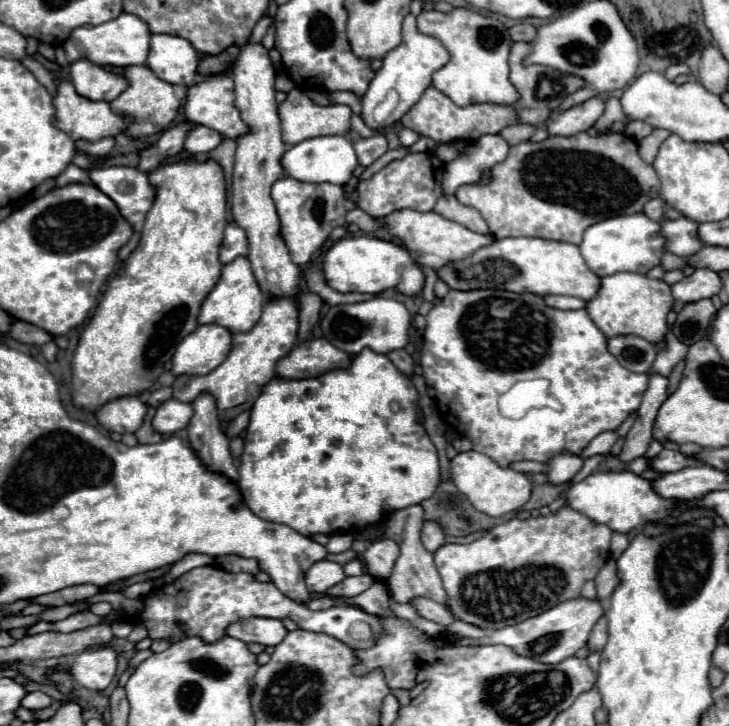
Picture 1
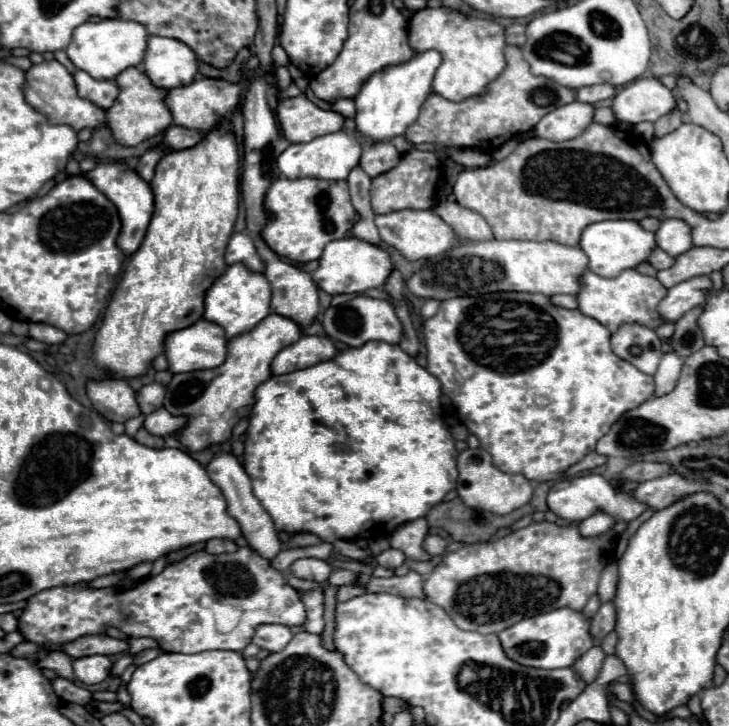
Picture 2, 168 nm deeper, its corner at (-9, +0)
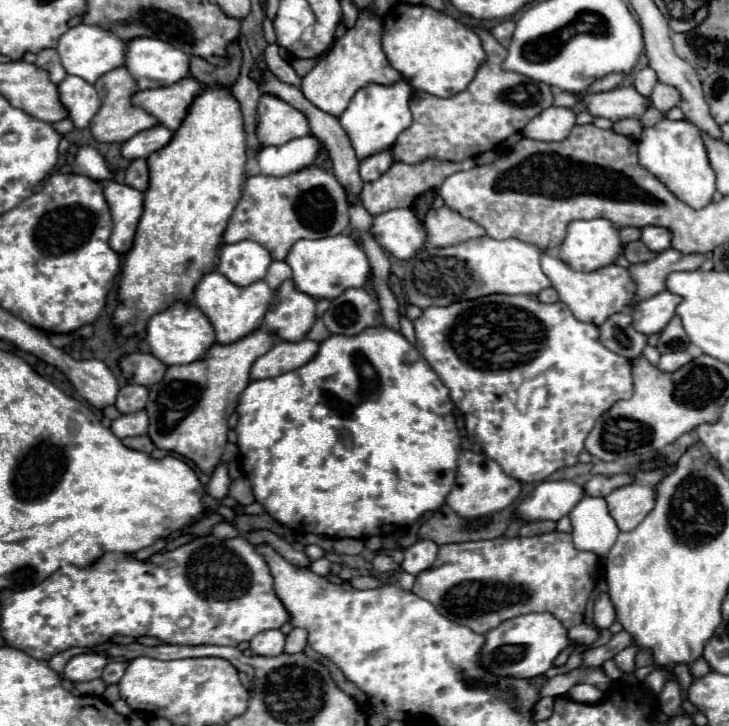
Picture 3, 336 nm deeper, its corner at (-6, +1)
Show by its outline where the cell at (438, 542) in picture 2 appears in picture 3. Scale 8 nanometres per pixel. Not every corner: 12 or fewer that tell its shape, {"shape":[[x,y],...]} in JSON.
{"shape":[[418,540],[404,550],[400,570],[420,574],[436,560],[438,546]]}

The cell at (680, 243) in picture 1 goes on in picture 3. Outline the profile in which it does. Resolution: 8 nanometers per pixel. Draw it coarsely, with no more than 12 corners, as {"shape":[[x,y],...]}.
{"shape":[[660,226],[642,228],[640,242],[652,252],[670,248],[672,234]]}

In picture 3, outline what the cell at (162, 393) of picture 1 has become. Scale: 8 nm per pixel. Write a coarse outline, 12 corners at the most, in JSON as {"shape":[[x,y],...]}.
{"shape":[[126,384],[114,406],[118,412],[142,410],[148,388]]}

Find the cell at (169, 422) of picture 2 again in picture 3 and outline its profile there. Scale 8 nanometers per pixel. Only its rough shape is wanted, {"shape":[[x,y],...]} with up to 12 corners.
{"shape":[[144,410],[122,414],[110,430],[118,438],[140,436],[148,430]]}

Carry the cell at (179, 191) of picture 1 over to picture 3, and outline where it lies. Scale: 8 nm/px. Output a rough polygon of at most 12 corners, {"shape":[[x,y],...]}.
{"shape":[[226,86],[148,156],[114,324],[192,300],[242,196]]}

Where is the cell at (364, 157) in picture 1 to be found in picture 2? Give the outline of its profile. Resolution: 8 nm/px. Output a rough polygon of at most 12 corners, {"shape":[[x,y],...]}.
{"shape":[[389,141],[367,143],[359,167],[369,177],[393,169],[401,159]]}

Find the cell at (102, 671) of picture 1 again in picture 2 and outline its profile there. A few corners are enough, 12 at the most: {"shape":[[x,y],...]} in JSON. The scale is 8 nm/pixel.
{"shape":[[107,655],[73,661],[75,677],[83,685],[103,683],[113,661]]}

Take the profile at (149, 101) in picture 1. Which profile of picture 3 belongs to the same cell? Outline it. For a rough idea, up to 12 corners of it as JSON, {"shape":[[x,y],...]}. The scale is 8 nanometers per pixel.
{"shape":[[124,66],[94,82],[102,106],[90,120],[98,142],[122,144],[158,124],[132,106]]}

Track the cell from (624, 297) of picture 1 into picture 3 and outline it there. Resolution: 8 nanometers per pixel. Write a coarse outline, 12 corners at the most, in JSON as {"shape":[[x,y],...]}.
{"shape":[[554,254],[542,272],[560,302],[600,326],[632,304],[628,270],[576,272]]}

